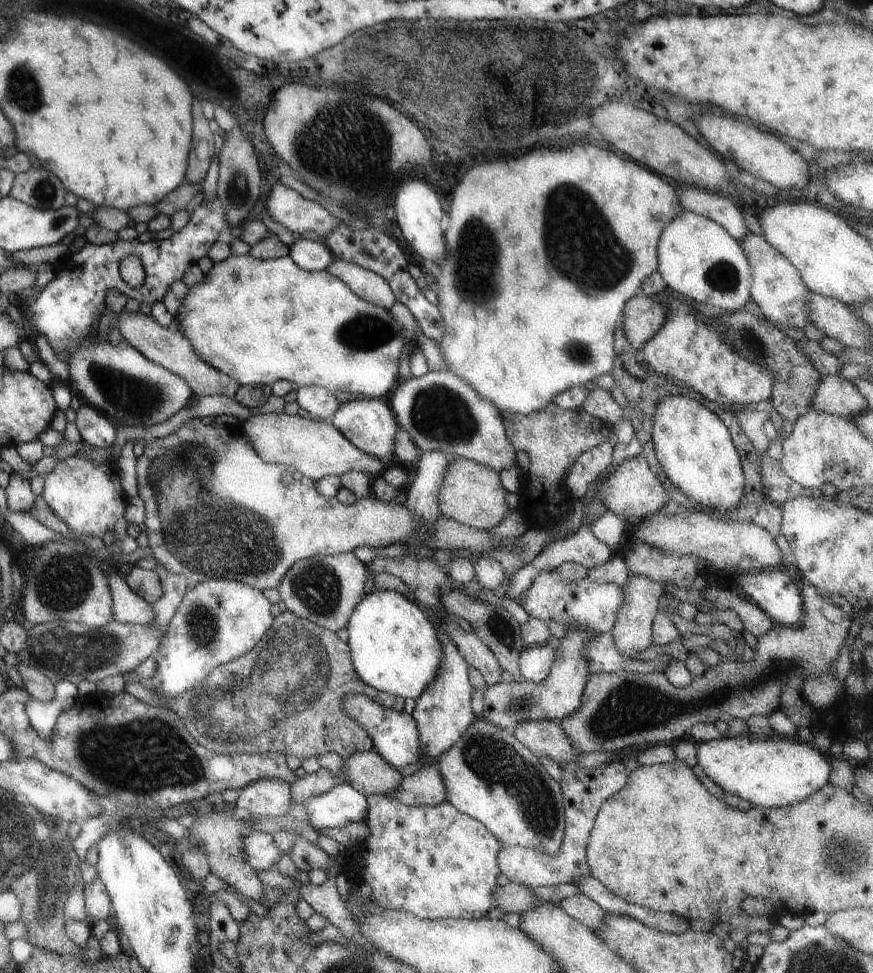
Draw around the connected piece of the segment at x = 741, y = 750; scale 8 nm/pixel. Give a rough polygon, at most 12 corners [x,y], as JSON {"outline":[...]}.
{"outline":[[781,736],[699,742],[696,764],[751,805],[828,783],[815,746]]}

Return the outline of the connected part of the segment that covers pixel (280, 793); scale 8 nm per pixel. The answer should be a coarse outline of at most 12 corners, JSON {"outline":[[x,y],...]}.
{"outline":[[283,780],[245,785],[233,807],[274,818],[290,810]]}

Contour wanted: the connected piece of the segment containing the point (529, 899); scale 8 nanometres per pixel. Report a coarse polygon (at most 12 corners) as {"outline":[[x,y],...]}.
{"outline":[[509,881],[491,892],[495,908],[521,914],[539,906],[531,887]]}

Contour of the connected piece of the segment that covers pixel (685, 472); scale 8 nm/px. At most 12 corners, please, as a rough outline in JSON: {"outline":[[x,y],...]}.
{"outline":[[686,395],[655,404],[663,472],[717,515],[738,508],[729,429]]}

